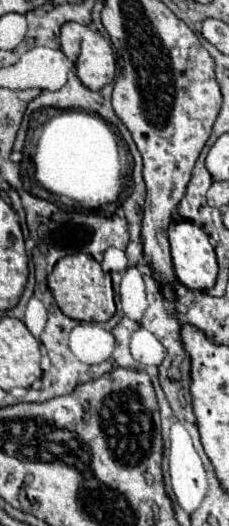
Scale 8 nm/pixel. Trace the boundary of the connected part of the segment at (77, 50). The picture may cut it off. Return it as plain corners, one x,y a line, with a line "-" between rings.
65,22
61,26
61,50
73,60
75,68
79,56
79,80
89,90
101,90
113,82
115,54
111,44
97,30
77,22

